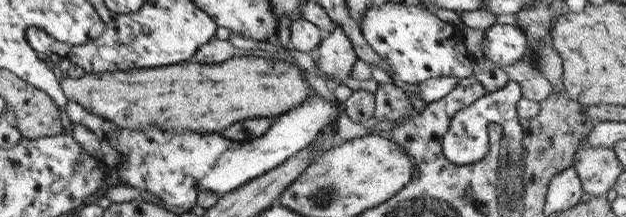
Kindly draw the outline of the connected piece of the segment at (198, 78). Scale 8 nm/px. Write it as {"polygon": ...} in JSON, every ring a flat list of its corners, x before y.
{"polygon":[[239,55,215,64,199,64,191,60,159,68,85,73,79,78,58,74,57,83,68,101,78,103,86,112,96,114,116,126,132,128,132,130,146,126,158,126,162,130,198,130,202,134,204,132,220,133,229,125,246,119,268,118,272,120,286,114,289,110,294,110,302,101,315,95,296,64,290,64,286,60]]}

